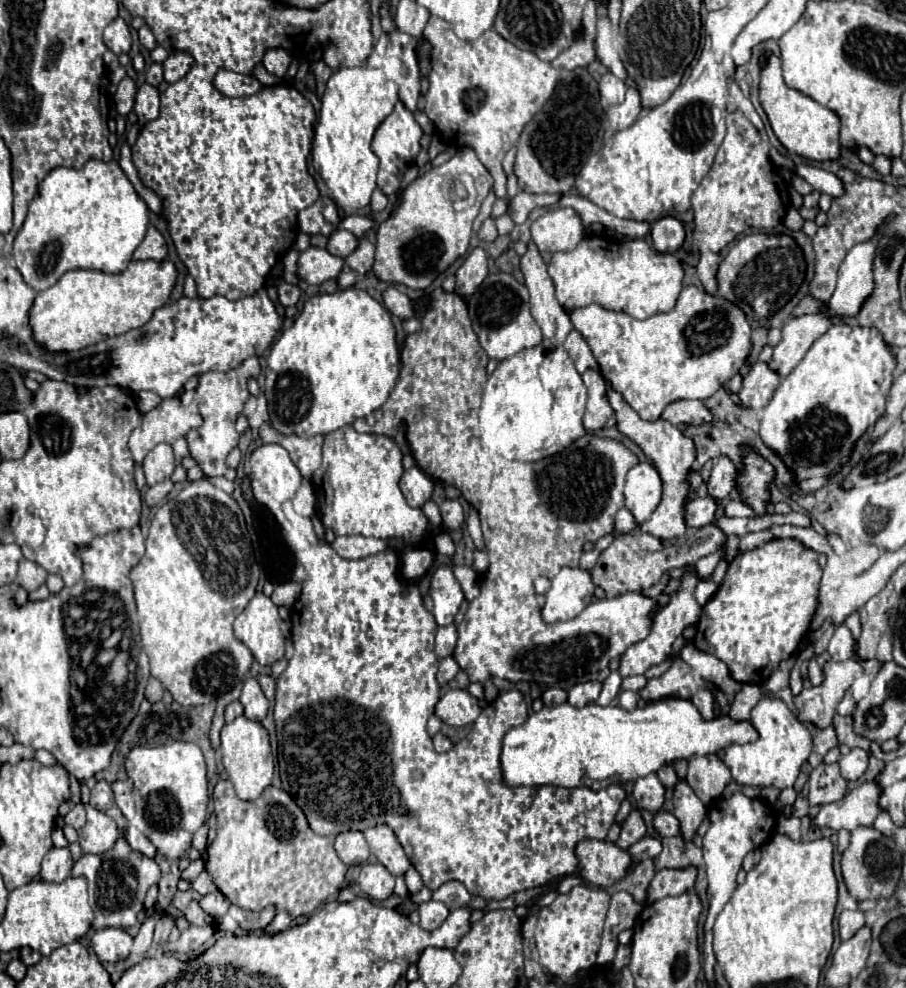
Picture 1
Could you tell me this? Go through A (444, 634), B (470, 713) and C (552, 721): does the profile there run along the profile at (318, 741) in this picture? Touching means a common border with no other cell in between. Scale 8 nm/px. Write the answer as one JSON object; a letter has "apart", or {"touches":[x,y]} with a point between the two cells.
{"A":{"touches":[433,645]},"B":{"touches":[436,703]},"C":{"touches":[544,784]}}

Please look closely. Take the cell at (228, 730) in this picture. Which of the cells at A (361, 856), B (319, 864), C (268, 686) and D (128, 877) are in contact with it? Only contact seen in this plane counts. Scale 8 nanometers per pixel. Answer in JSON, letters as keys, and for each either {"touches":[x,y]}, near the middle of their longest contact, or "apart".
{"A":"apart","B":{"touches":[238,795]},"C":"apart","D":"apart"}

